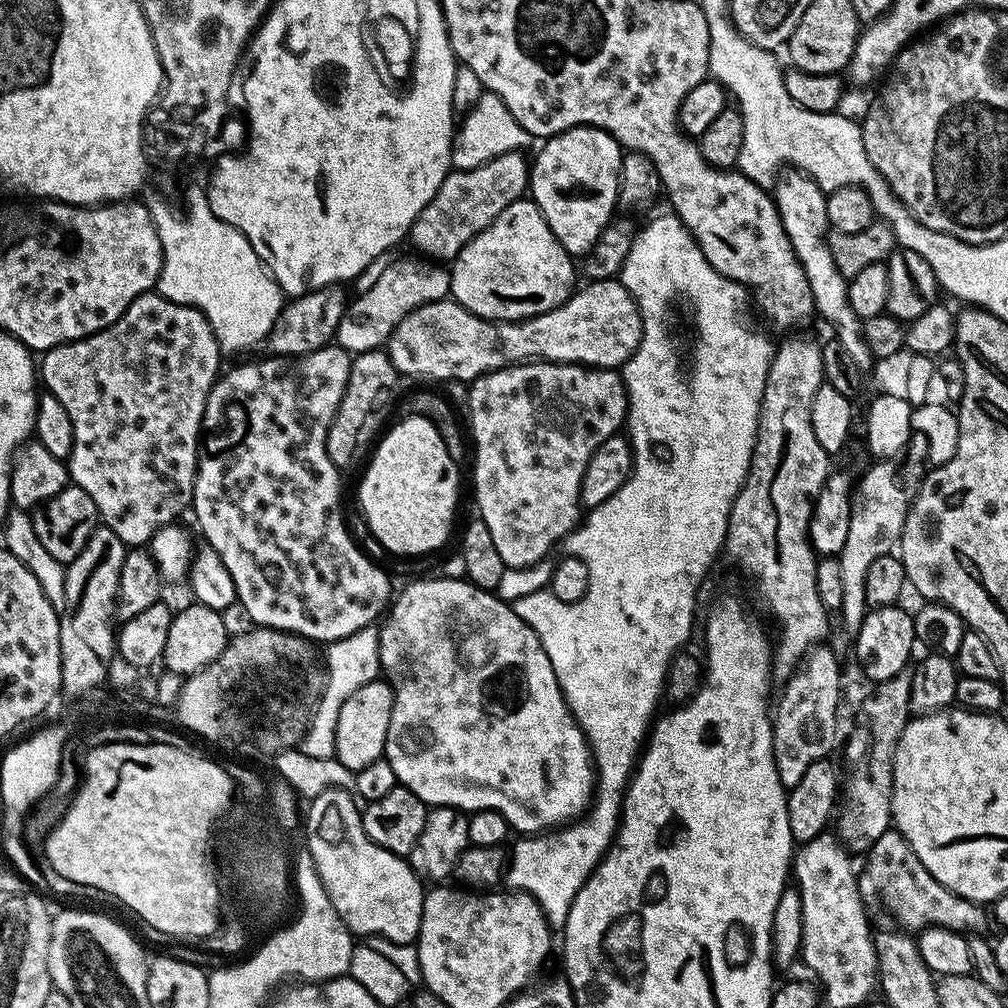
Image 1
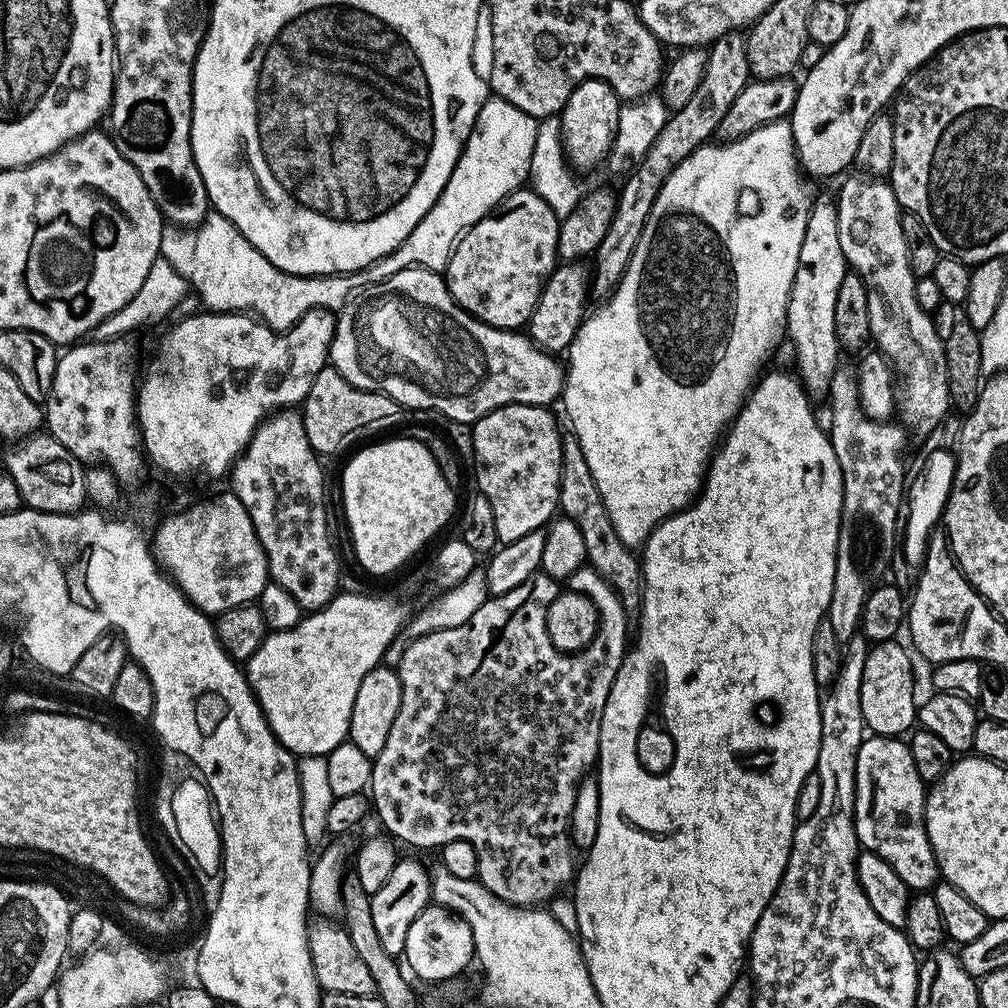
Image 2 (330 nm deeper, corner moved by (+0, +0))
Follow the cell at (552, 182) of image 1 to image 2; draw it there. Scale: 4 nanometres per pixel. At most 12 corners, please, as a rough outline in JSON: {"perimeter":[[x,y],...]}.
{"perimeter":[[583,80],[559,113],[573,165],[601,164],[622,101],[601,80]]}

